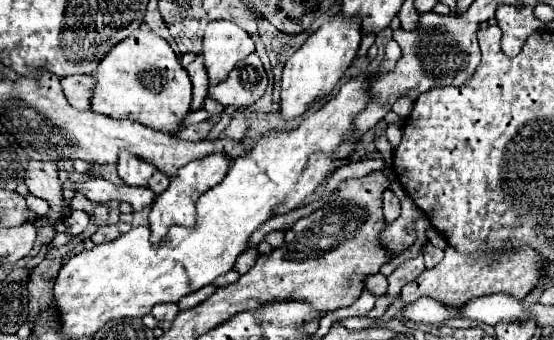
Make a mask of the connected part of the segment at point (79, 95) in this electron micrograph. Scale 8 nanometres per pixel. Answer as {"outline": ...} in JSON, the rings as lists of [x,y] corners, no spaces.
{"outline":[[[72,75],[60,79],[62,91],[74,109],[88,109],[92,97],[92,83],[94,79],[90,79],[90,75]]]}

